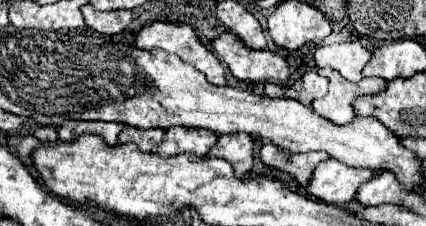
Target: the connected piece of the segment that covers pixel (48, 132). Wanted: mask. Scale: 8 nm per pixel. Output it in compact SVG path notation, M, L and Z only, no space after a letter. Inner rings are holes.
M40 127L36 129L34 133L42 143L56 143L58 141L58 135L56 135L56 129L54 127Z

